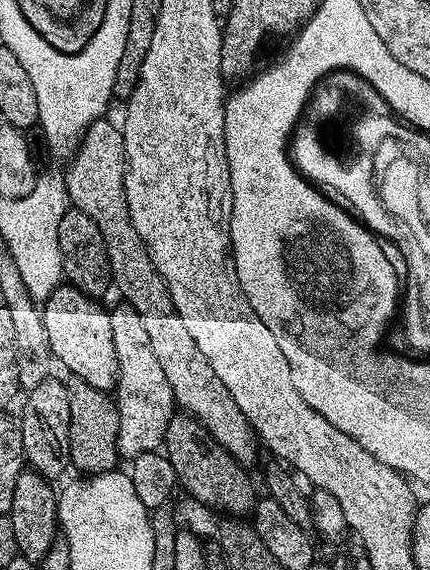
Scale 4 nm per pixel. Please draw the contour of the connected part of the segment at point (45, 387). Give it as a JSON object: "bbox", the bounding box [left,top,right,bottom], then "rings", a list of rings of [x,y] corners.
{"bbox":[19,378,71,481],"rings":[[[50,378],[39,382],[39,386],[28,389],[24,400],[25,405],[21,408],[19,423],[23,434],[25,463],[32,471],[38,472],[46,480],[56,481],[56,476],[63,475],[71,468],[69,463],[71,406],[69,405],[68,387],[64,383],[60,384],[56,378]]]}

